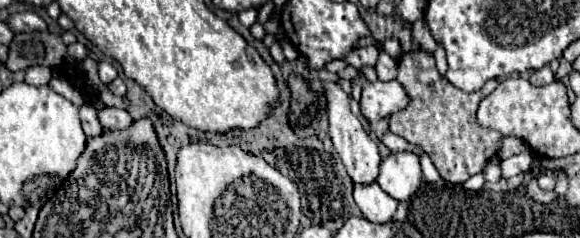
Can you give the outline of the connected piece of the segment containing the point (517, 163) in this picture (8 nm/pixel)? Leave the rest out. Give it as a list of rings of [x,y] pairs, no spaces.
[[[517,154],[517,156],[501,160],[501,176],[511,178],[511,176],[517,176],[521,172],[527,172],[531,166],[531,160],[533,160],[531,154]]]

